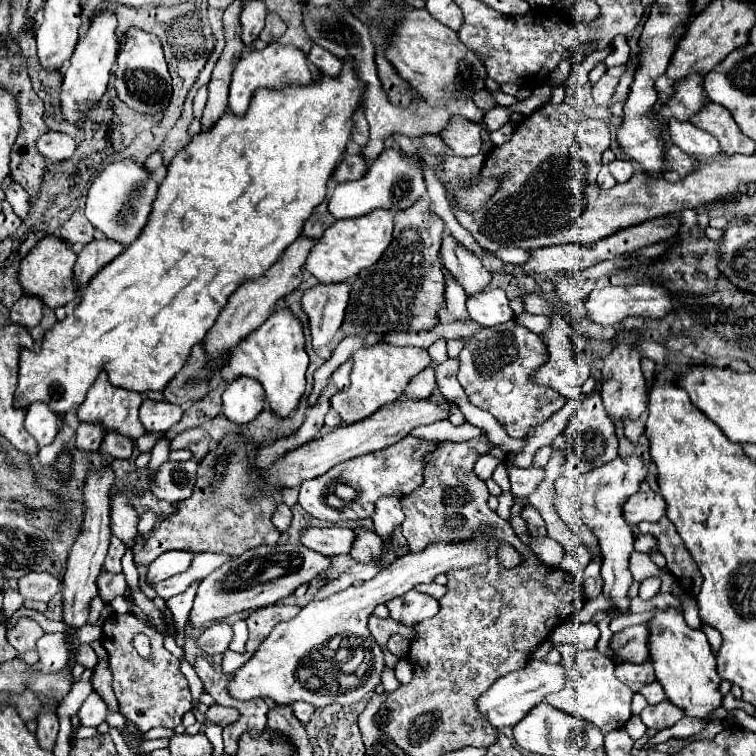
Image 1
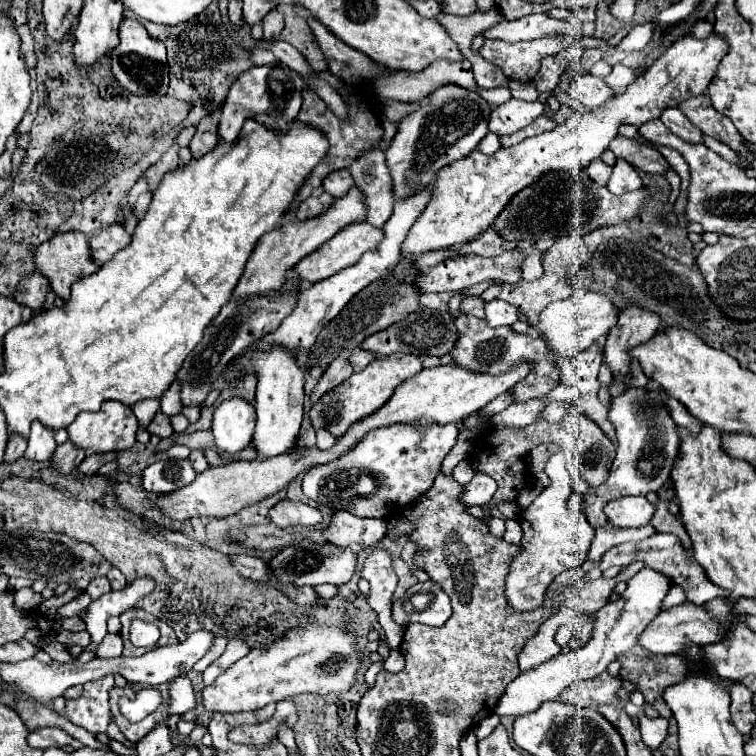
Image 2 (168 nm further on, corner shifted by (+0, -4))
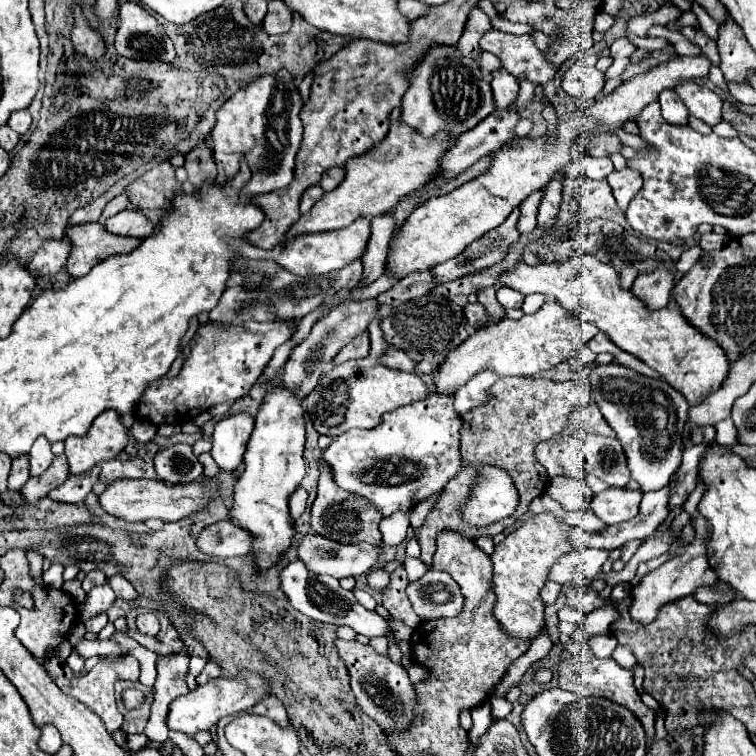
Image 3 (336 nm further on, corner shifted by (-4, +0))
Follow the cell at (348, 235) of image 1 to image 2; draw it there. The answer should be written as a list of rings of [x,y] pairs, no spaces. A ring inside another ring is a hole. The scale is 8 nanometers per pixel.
[[[353,223],[345,229],[341,229],[335,237],[331,237],[327,243],[323,243],[317,251],[313,251],[311,255],[307,255],[305,259],[301,259],[293,271],[299,275],[299,279],[305,279],[305,281],[311,281],[311,283],[317,283],[321,279],[327,279],[335,273],[339,273],[341,269],[353,265],[359,261],[359,257],[365,253],[365,251],[373,251],[373,247],[377,247],[377,243],[381,241],[381,235],[383,235],[383,229],[375,229],[371,227],[369,223]]]

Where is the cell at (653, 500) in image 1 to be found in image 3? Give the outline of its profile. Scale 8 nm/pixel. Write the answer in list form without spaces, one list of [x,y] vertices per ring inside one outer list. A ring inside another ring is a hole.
[[[607,489],[597,493],[591,501],[593,513],[607,525],[615,525],[621,521],[629,521],[637,517],[639,503],[643,499],[641,491],[629,489]]]

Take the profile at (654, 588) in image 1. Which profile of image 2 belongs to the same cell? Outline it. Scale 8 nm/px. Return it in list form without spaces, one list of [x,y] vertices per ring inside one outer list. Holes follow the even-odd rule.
[[[643,567],[637,575],[633,575],[627,581],[627,589],[619,595],[617,601],[607,603],[603,609],[599,609],[595,613],[593,637],[585,647],[573,649],[569,653],[559,653],[551,661],[515,677],[509,683],[509,687],[505,689],[505,693],[501,695],[501,699],[495,707],[495,713],[499,713],[501,717],[505,717],[505,715],[519,717],[519,715],[531,713],[543,701],[559,699],[561,691],[565,687],[569,687],[569,683],[575,683],[577,679],[591,679],[591,677],[601,675],[607,669],[607,665],[617,659],[619,653],[637,645],[637,639],[643,633],[643,629],[659,615],[659,611],[663,607],[663,599],[671,587],[673,587],[671,577],[661,575],[649,567]]]

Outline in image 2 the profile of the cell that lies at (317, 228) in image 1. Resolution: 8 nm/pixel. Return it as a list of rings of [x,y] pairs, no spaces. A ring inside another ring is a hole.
[[[321,193],[321,195],[311,195],[309,199],[305,199],[299,209],[297,209],[297,219],[299,221],[305,221],[305,219],[311,219],[311,217],[317,217],[321,215],[329,205],[333,203],[333,197],[329,197],[327,193]]]

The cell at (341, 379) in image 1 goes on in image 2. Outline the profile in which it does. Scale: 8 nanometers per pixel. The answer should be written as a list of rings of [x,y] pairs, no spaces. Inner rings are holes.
[[[355,347],[353,351],[351,351],[351,357],[349,357],[349,361],[353,363],[353,369],[355,371],[361,371],[361,369],[365,369],[371,361],[375,361],[375,359],[379,359],[381,355],[375,355],[375,353],[371,353],[371,351],[365,351],[365,349],[361,349],[361,347]]]

